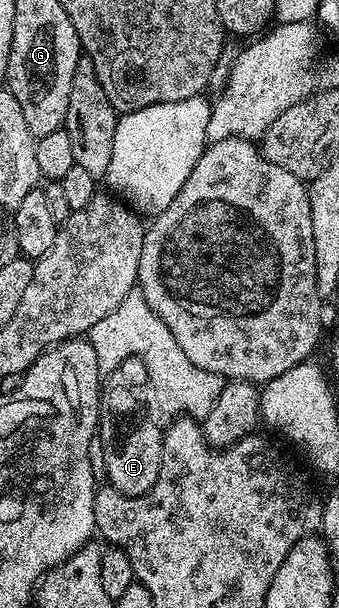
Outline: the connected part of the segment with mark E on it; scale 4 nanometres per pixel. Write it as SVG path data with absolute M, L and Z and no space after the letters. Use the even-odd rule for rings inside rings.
M114 386L103 393L100 398L100 426L103 444L106 446L104 461L107 465L106 482L116 488L124 496L144 496L156 484L162 467L162 436L163 427L154 422L138 422L124 434L113 434L110 429L114 422L121 420L125 414L130 414L137 408L138 402L134 394L126 386ZM106 429L106 431L104 431Z

